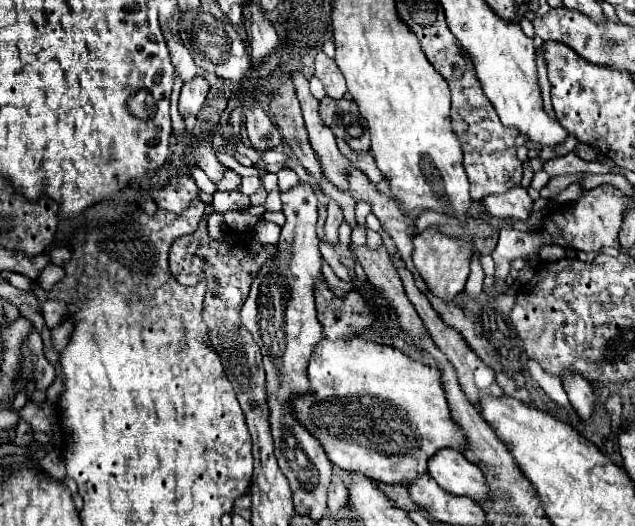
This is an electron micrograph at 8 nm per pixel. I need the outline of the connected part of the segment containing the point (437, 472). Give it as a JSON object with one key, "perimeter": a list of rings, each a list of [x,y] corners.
{"perimeter":[[[440,450],[430,458],[428,474],[436,480],[436,484],[454,496],[468,496],[478,504],[484,504],[490,496],[482,470],[468,462],[462,452],[456,450]]]}

